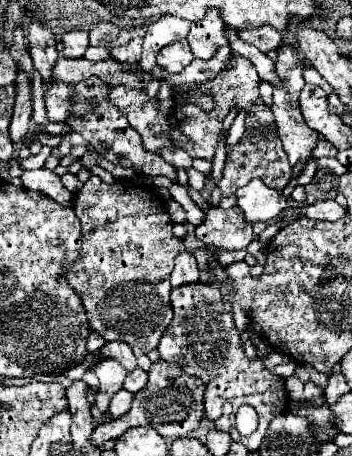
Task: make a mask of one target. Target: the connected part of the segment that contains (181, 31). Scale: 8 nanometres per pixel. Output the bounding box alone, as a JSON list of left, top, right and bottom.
[140,16,190,72]

